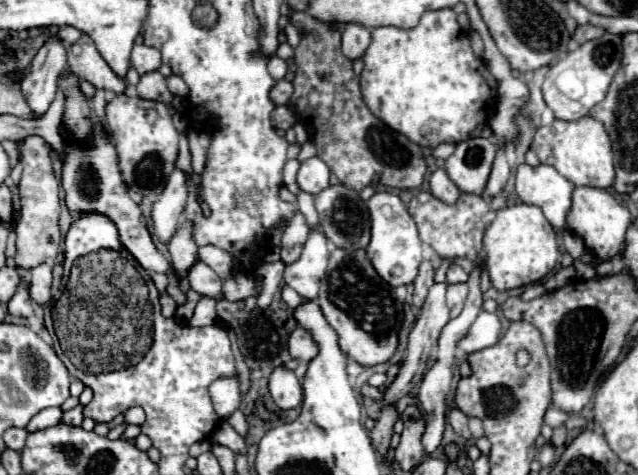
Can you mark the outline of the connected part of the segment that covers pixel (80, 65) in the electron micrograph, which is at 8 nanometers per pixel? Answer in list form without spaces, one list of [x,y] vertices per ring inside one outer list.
[[[85,36],[85,44],[79,46],[69,46],[67,48],[67,58],[69,58],[69,70],[81,78],[91,82],[95,88],[111,90],[115,94],[123,94],[125,90],[125,80],[113,74],[113,70],[107,66],[107,62],[101,58],[99,50],[95,48],[95,42],[91,36]]]

